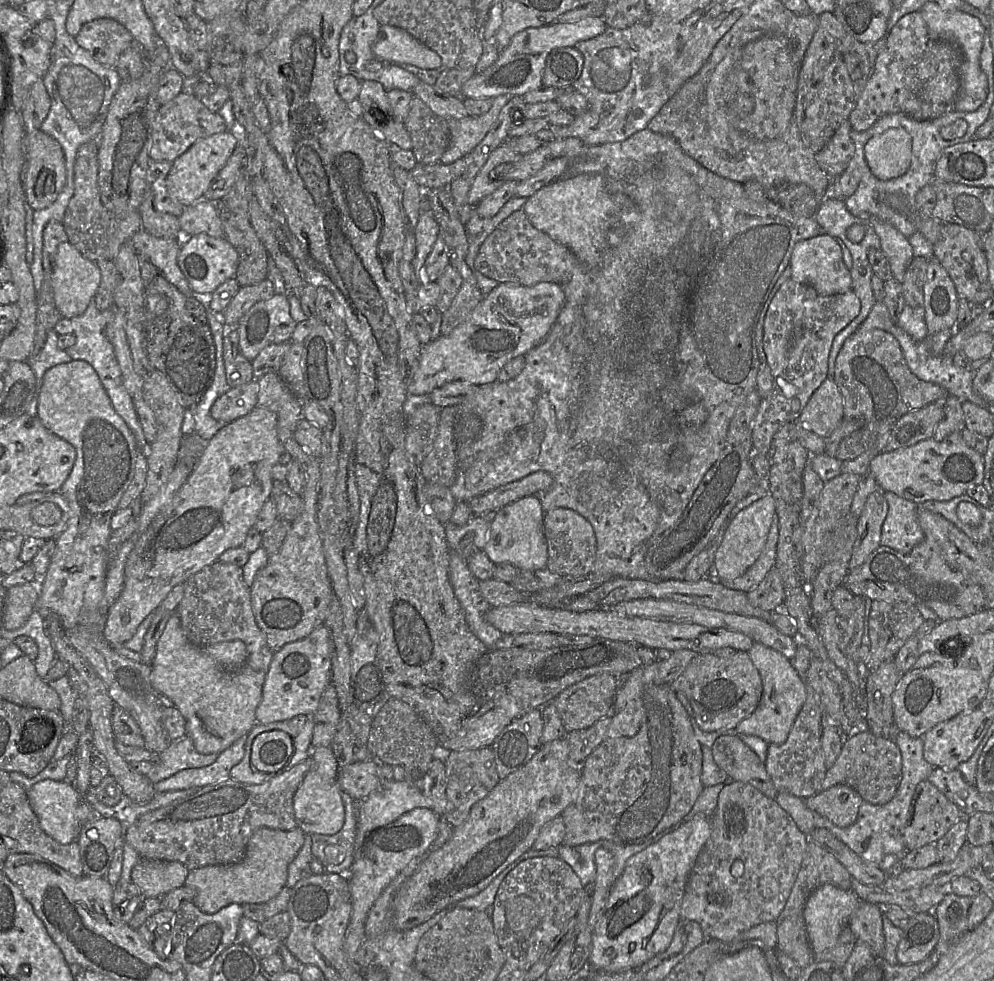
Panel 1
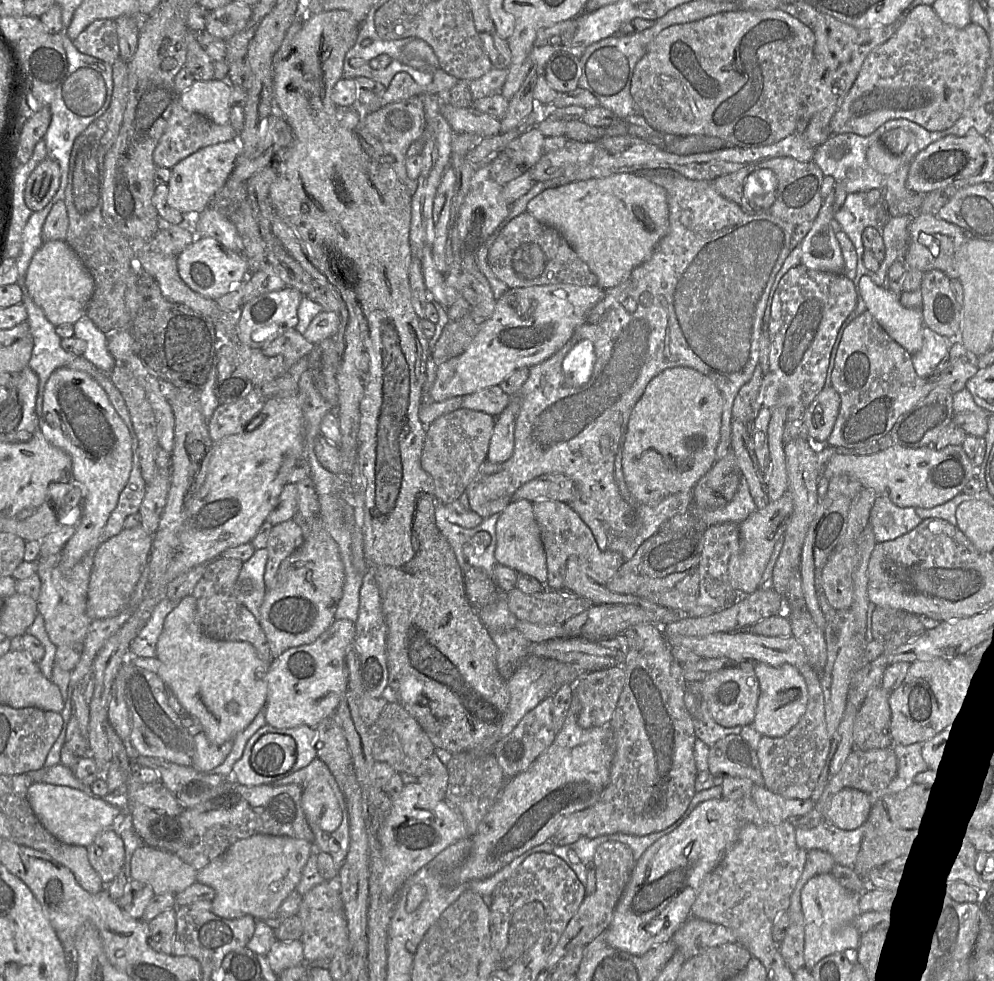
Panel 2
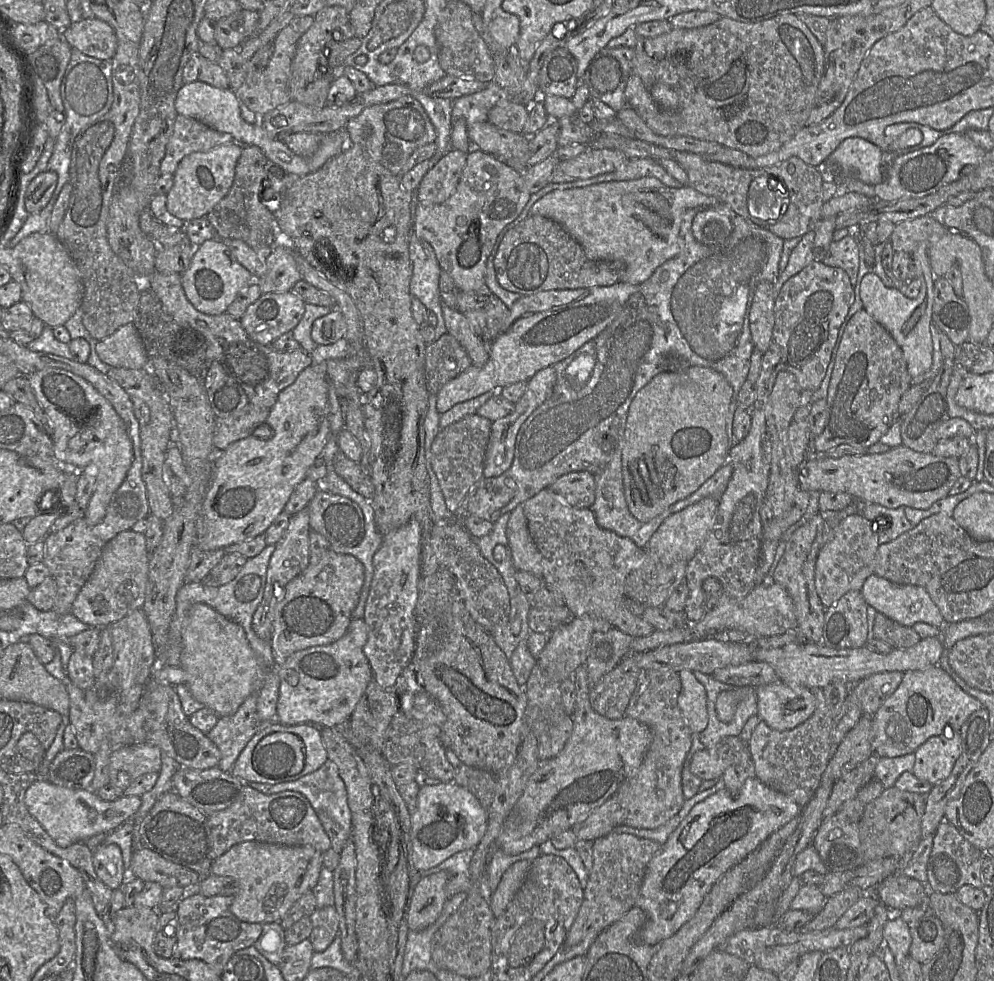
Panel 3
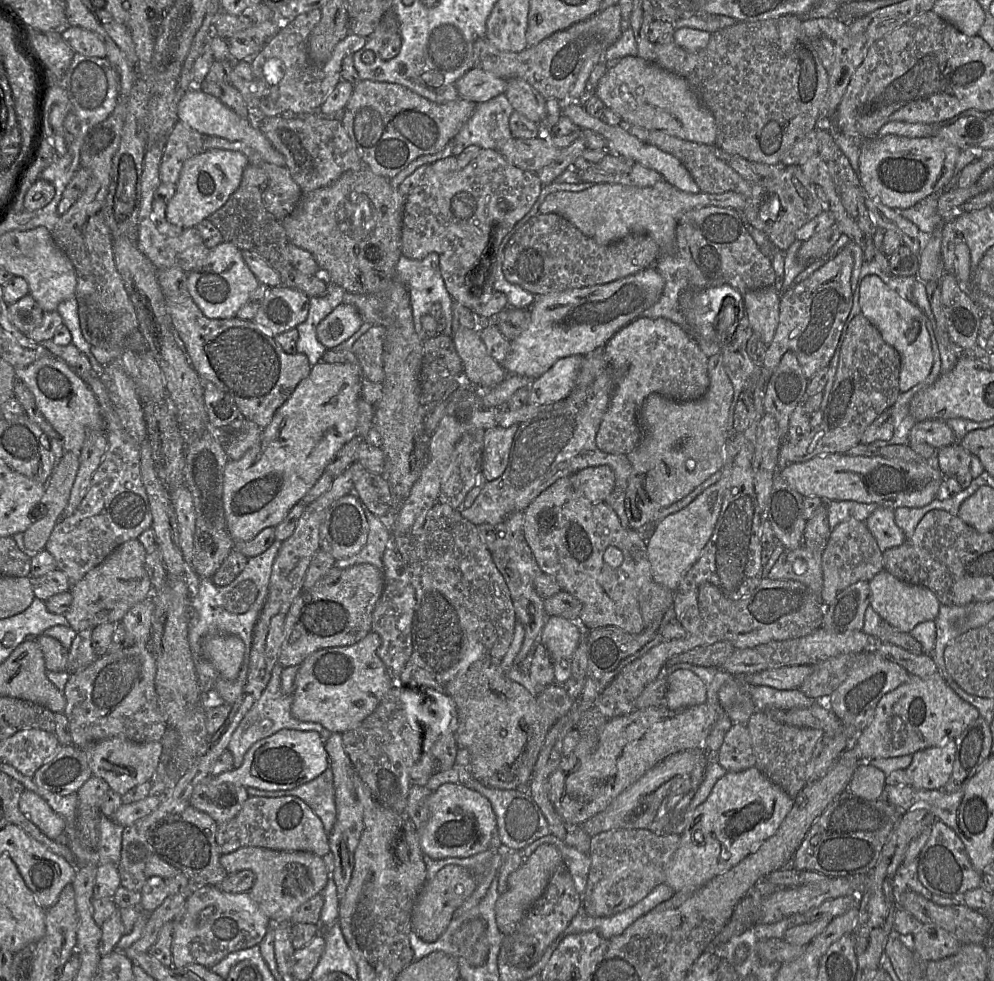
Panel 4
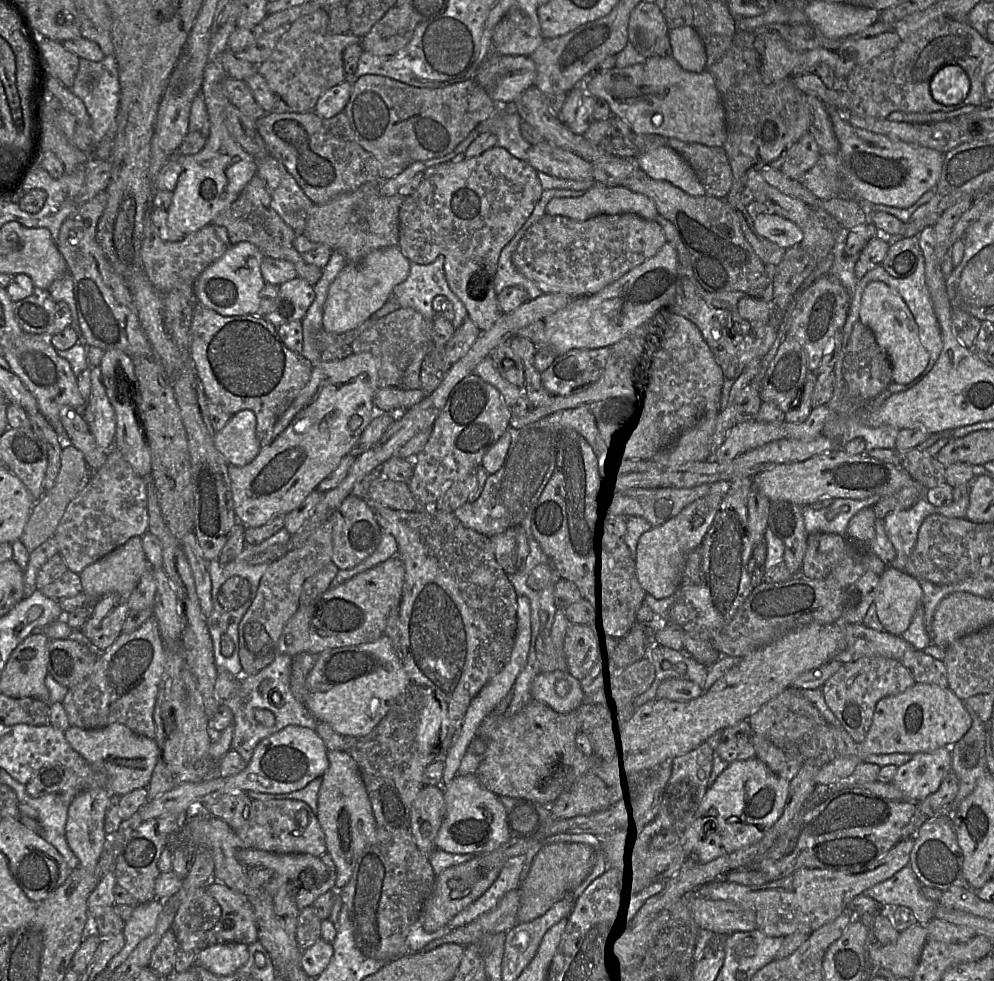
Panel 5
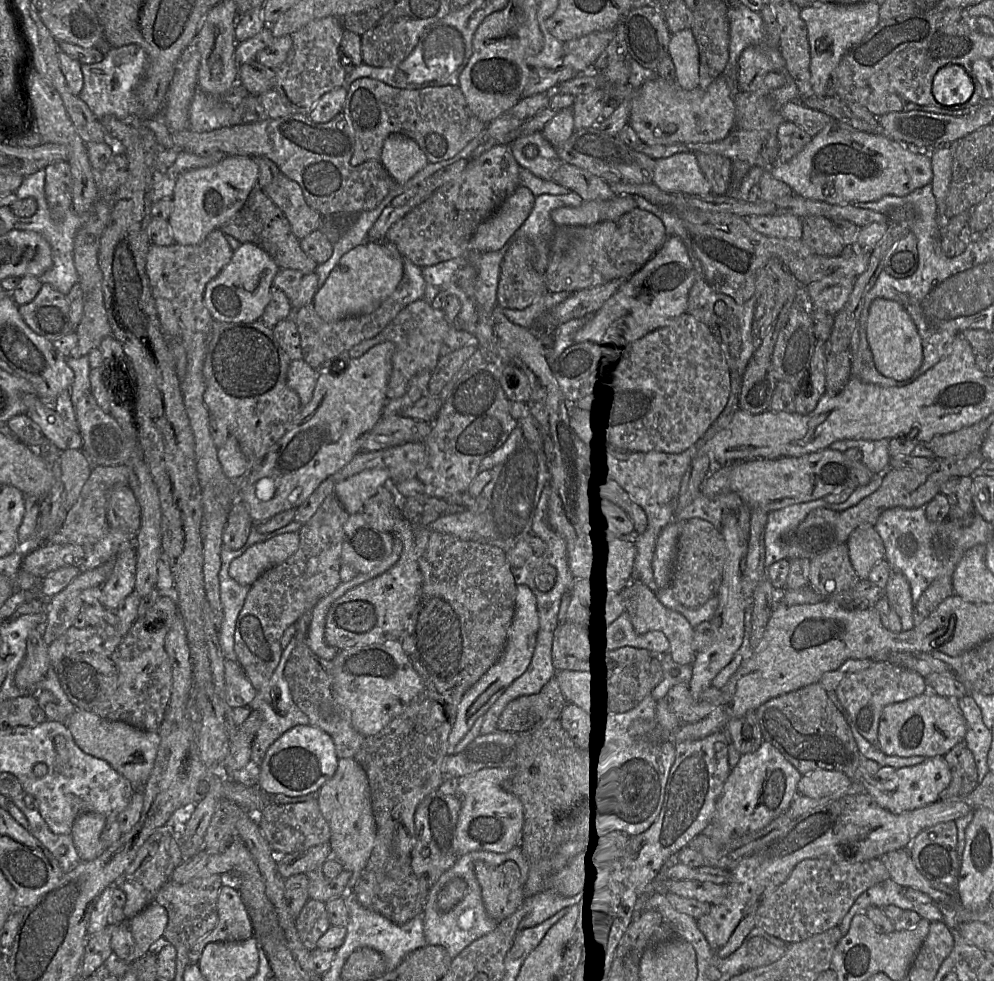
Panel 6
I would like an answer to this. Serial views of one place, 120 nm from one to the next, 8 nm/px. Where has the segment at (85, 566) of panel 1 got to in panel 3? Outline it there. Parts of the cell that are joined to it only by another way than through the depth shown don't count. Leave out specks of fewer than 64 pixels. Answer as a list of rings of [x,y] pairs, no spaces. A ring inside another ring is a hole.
[[[46,368],[25,376],[52,427],[54,459],[64,469],[96,467],[95,490],[85,514],[87,524],[95,526],[103,521],[113,494],[133,462],[133,445],[125,423],[91,383],[70,371]]]

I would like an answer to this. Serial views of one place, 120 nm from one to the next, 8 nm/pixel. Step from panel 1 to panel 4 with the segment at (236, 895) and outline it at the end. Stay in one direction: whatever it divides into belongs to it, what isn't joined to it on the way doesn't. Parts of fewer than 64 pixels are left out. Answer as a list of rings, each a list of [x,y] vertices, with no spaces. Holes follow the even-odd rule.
[[[246,846],[223,854],[220,863],[228,874],[242,870],[254,872],[255,882],[248,893],[272,923],[290,920],[301,904],[314,895],[322,893],[330,876],[323,858],[307,851]]]

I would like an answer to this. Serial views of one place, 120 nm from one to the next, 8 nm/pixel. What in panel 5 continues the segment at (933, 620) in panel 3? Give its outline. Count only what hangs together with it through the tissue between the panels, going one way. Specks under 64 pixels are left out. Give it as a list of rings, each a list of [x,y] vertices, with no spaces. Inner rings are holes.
[[[891,566],[880,575],[874,604],[877,616],[886,632],[901,636],[911,624],[918,606],[922,605],[923,590],[919,581]]]

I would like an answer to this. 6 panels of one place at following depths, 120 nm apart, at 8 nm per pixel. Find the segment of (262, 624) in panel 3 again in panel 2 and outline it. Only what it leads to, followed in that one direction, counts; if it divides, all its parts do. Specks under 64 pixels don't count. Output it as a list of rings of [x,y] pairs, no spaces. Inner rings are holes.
[[[293,520],[274,525],[267,541],[268,559],[264,572],[266,590],[273,587],[281,562],[297,550],[304,541],[302,529]]]

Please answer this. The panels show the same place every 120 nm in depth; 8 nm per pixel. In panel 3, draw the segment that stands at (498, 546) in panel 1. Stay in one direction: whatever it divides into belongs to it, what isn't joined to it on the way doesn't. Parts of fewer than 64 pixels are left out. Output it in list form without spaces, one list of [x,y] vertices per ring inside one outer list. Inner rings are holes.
[[[520,504],[510,512],[506,529],[513,565],[516,570],[543,578],[542,555],[529,533],[523,507]]]

